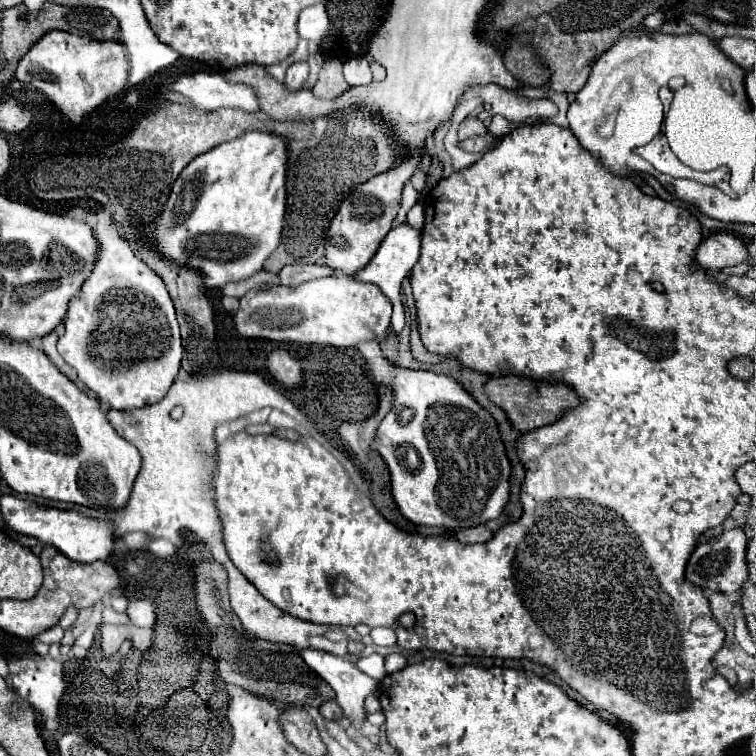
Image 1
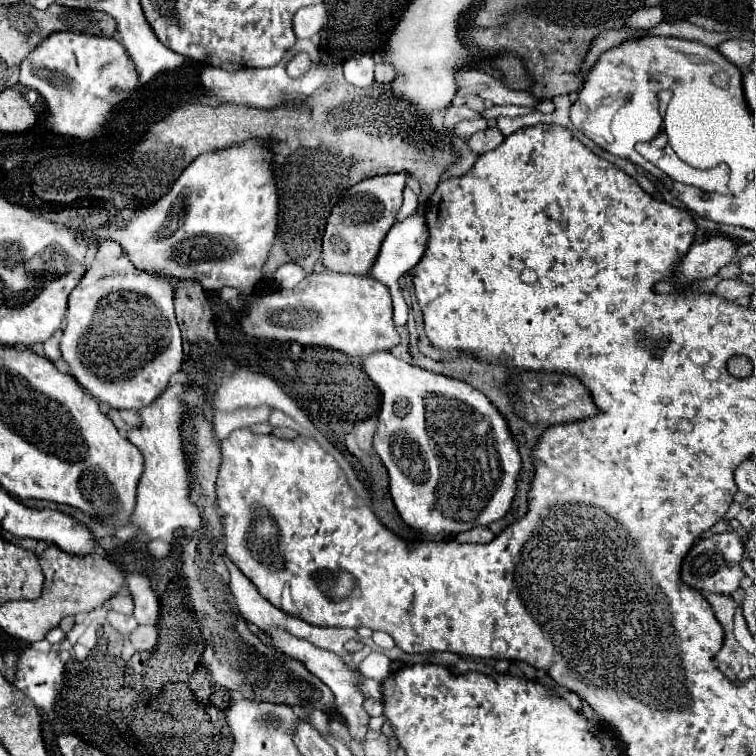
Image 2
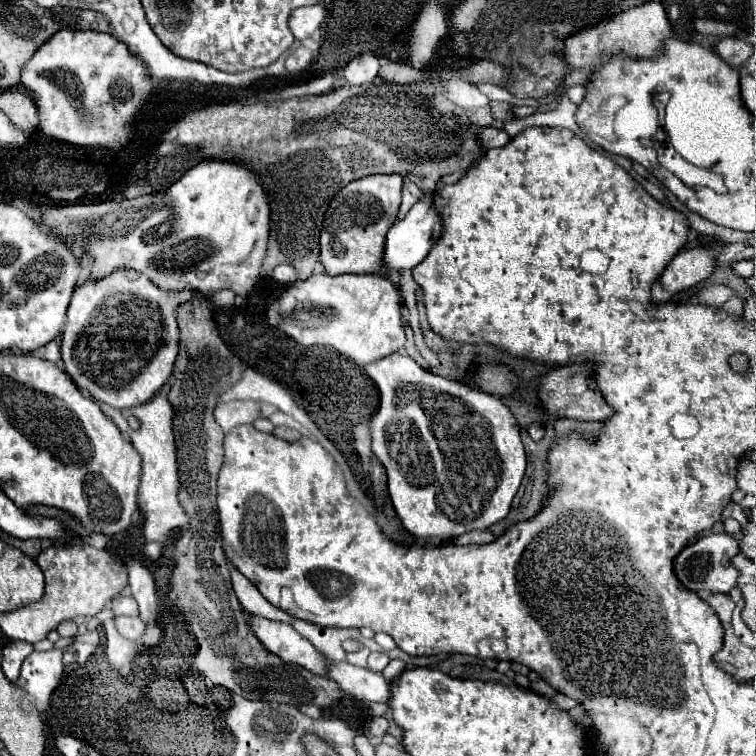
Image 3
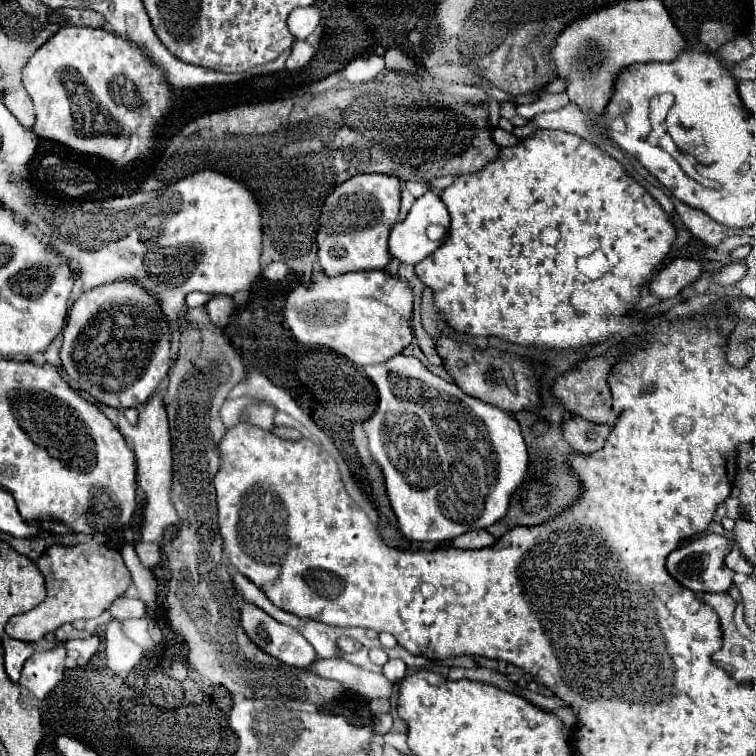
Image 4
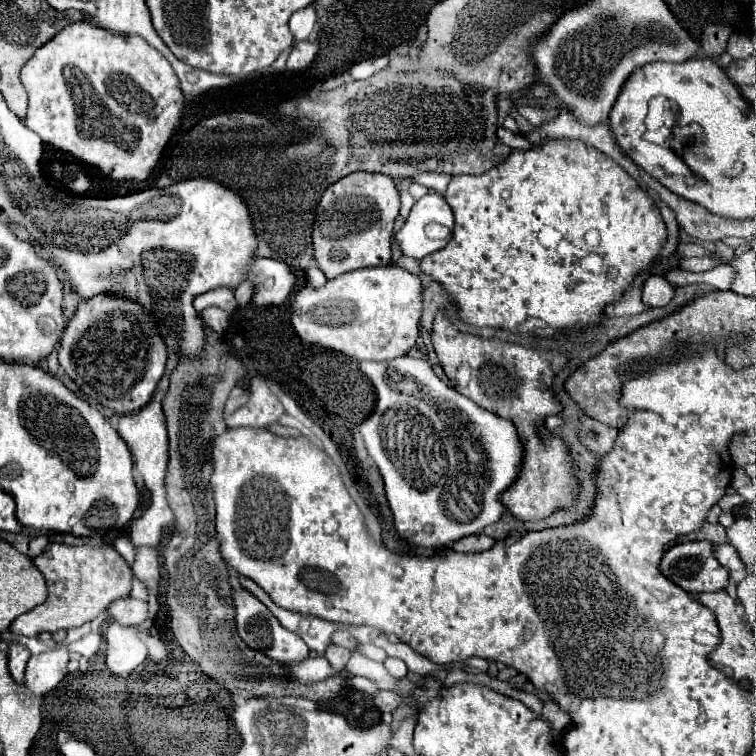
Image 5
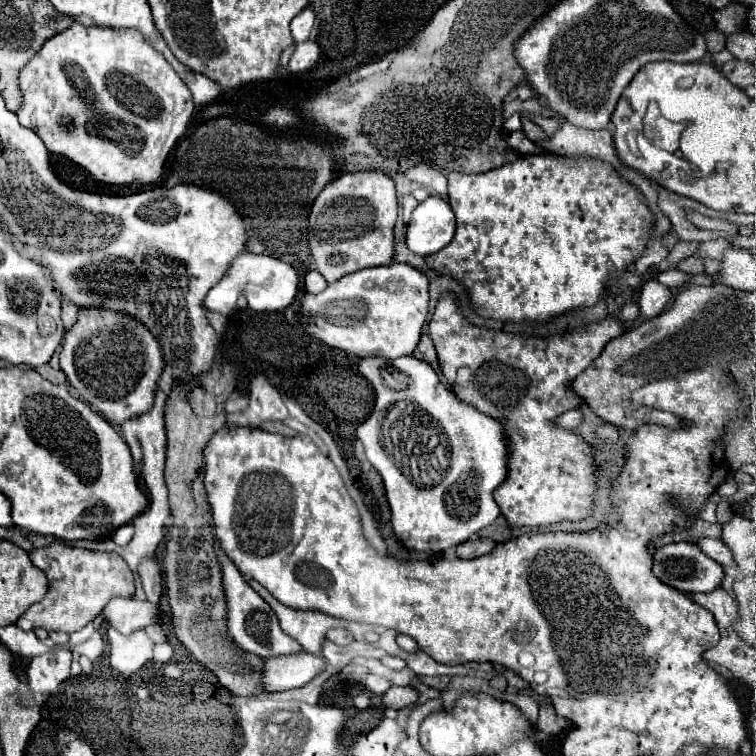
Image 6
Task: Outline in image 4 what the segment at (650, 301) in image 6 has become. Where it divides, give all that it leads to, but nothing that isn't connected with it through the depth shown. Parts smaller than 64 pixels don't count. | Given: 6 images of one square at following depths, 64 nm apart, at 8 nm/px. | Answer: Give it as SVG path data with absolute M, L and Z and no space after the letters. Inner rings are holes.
M676 258L664 270L654 274L650 282L650 290L666 300L676 296L682 288L694 284L702 274L702 260L700 258Z

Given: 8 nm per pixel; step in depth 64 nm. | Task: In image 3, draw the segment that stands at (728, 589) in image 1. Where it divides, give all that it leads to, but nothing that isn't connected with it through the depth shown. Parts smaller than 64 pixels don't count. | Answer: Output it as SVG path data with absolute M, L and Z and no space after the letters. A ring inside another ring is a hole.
M722 532L722 534L710 534L706 538L696 540L690 546L686 546L676 556L676 560L674 560L676 576L690 590L696 590L696 592L710 590L710 592L728 594L736 586L736 580L740 576L740 572L732 564L732 558L736 554L740 554L740 544L738 544L738 540L734 536L730 536L726 532Z

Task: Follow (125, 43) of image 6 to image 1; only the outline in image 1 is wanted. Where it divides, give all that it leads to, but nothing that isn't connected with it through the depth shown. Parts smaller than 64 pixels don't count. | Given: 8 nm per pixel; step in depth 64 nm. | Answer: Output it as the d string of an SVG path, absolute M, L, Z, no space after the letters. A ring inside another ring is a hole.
M46 32L18 62L16 78L34 86L74 124L128 86L128 56L116 40L94 40L70 32Z

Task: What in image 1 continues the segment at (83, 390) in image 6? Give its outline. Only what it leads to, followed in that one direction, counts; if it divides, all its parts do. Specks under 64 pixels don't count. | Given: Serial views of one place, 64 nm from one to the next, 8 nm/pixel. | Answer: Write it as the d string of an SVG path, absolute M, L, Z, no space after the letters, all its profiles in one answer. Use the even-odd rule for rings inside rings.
M106 208L98 212L98 240L100 256L98 266L84 282L82 290L70 300L68 318L64 322L66 330L58 338L60 356L78 372L78 378L88 386L90 392L98 396L100 402L110 404L116 410L142 408L158 402L166 396L172 386L182 360L182 342L174 304L164 288L164 282L154 274L130 248L130 244L116 232L114 220Z

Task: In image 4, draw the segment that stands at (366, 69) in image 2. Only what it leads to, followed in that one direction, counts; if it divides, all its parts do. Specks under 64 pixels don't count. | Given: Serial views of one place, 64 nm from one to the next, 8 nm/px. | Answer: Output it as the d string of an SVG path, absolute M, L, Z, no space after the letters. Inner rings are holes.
M368 56L368 58L356 58L352 60L346 70L344 76L348 82L352 84L360 84L360 82L370 82L378 76L378 72L384 70L384 58L380 56Z

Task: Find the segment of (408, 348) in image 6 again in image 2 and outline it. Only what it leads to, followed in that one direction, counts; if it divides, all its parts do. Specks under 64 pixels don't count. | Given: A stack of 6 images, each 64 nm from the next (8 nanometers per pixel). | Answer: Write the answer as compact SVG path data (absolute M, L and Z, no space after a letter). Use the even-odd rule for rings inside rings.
M316 272L292 290L276 290L264 296L252 296L250 310L240 318L240 328L248 336L298 342L304 346L330 346L358 358L364 358L364 354L372 354L374 350L390 350L400 342L392 322L392 300L386 286L382 286L380 282L372 282L372 278L366 276L336 272Z

